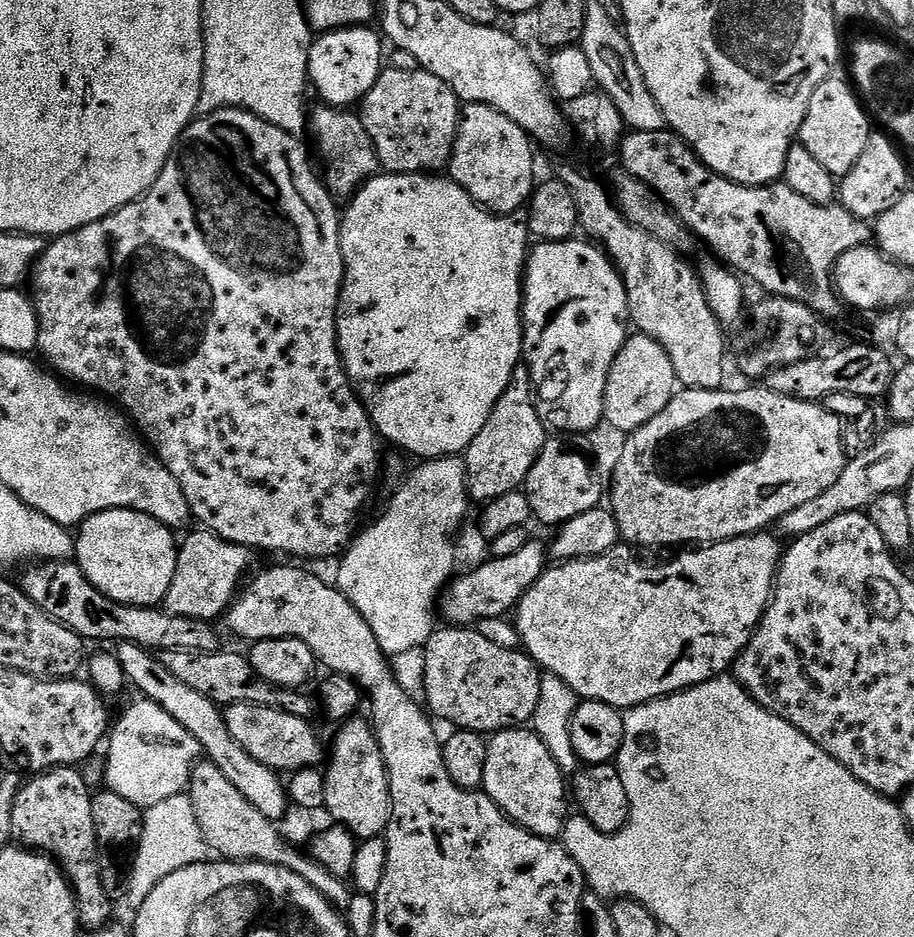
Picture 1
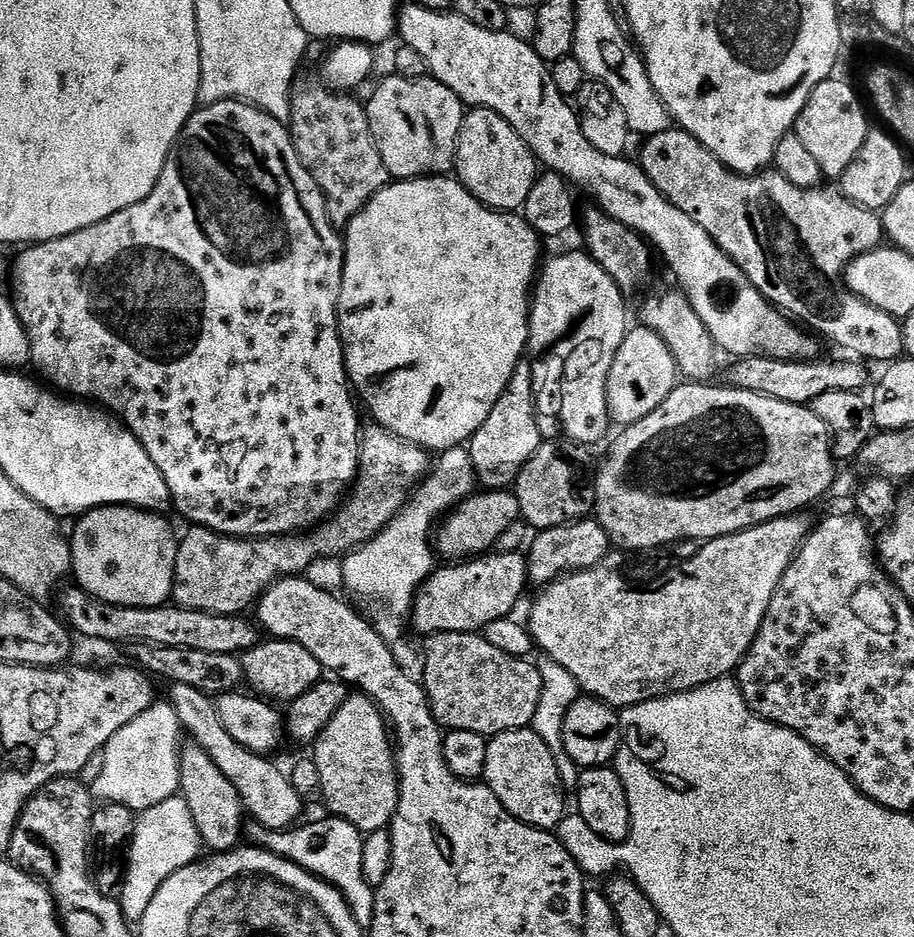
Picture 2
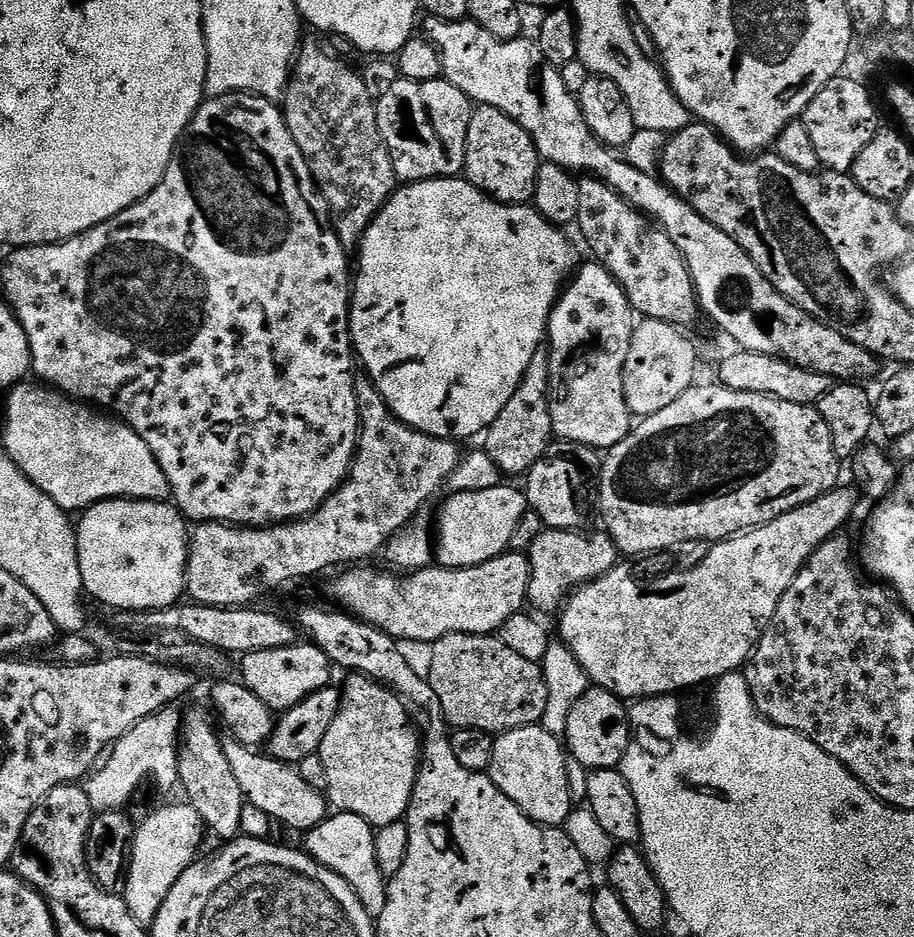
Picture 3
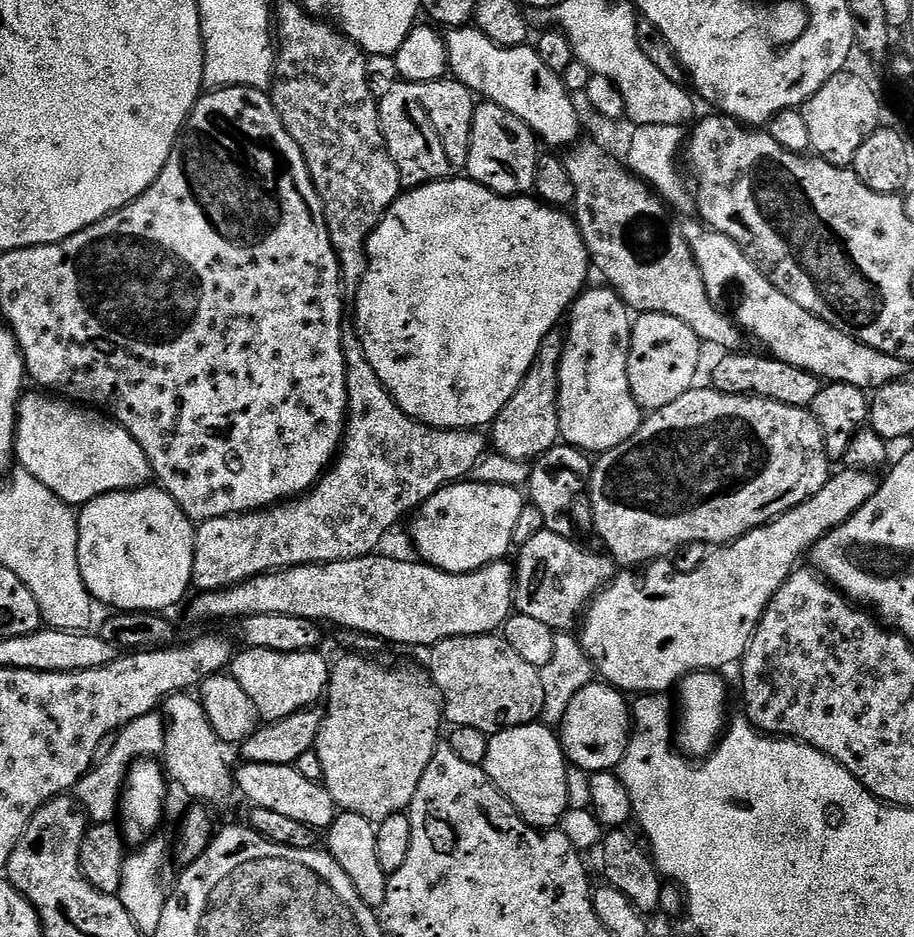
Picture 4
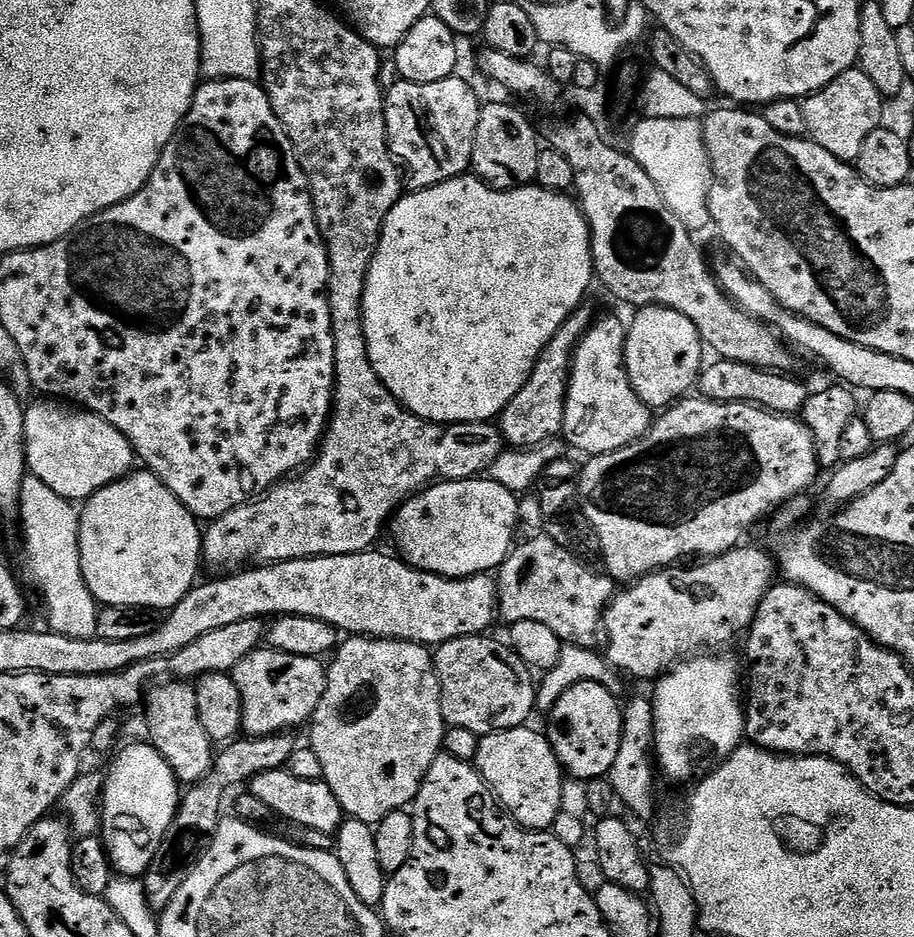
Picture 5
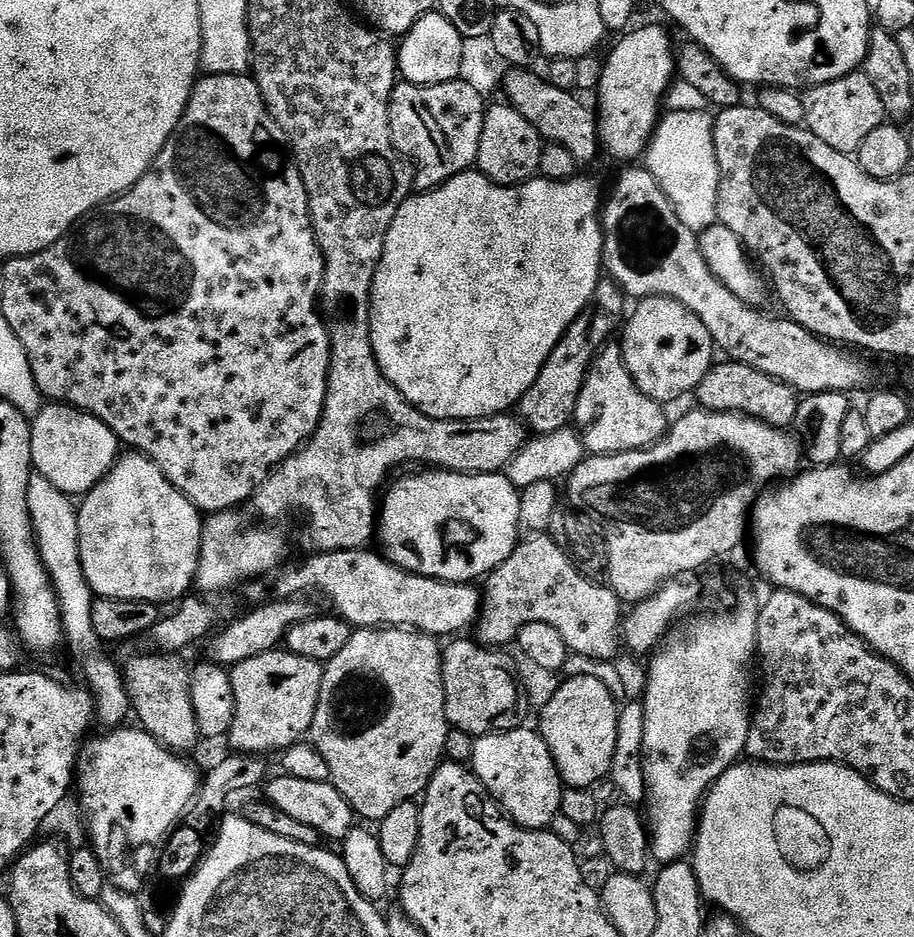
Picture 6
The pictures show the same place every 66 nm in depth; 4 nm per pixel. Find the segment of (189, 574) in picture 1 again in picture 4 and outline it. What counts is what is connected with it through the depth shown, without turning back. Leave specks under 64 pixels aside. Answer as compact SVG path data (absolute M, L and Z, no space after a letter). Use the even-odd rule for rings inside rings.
M352 338L345 343L344 361L348 419L344 426L342 447L332 467L310 492L302 496L283 501L267 510L199 521L194 542L193 589L213 592L244 584L263 572L280 572L284 568L329 564L373 555L379 549L376 547L383 542L384 535L407 512L415 513L438 490L469 477L477 462L489 451L490 440L483 431L432 428L404 413L385 390L378 374L374 374L374 366L370 366L359 339Z

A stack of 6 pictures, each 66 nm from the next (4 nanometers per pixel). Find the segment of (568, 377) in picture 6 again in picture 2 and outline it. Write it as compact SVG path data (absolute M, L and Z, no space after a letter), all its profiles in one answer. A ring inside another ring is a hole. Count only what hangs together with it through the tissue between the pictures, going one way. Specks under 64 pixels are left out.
M522 362L512 375L508 389L490 410L490 418L471 438L470 451L476 467L477 481L488 490L504 490L515 485L520 473L535 456L542 443L540 418L536 415L536 394L531 367Z

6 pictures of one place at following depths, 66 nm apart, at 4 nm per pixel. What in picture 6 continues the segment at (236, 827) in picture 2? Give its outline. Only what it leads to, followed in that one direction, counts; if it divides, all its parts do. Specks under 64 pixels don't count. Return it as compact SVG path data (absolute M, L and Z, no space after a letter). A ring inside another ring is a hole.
M136 654L128 665L123 665L124 689L132 700L132 710L139 727L155 738L163 748L177 754L188 754L188 751L202 740L202 724L198 719L198 708L192 704L192 676L183 664L179 655L166 656L163 654Z

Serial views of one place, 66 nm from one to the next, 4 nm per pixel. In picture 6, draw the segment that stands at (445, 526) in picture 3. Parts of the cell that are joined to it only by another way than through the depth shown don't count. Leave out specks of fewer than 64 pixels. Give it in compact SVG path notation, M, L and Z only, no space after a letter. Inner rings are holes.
M443 470L417 472L420 472L417 476L404 476L396 485L393 483L387 489L388 497L387 492L383 497L382 511L378 516L378 536L384 539L383 555L404 572L455 584L479 581L502 566L522 536L520 492L511 484L507 475L468 476L465 472Z

